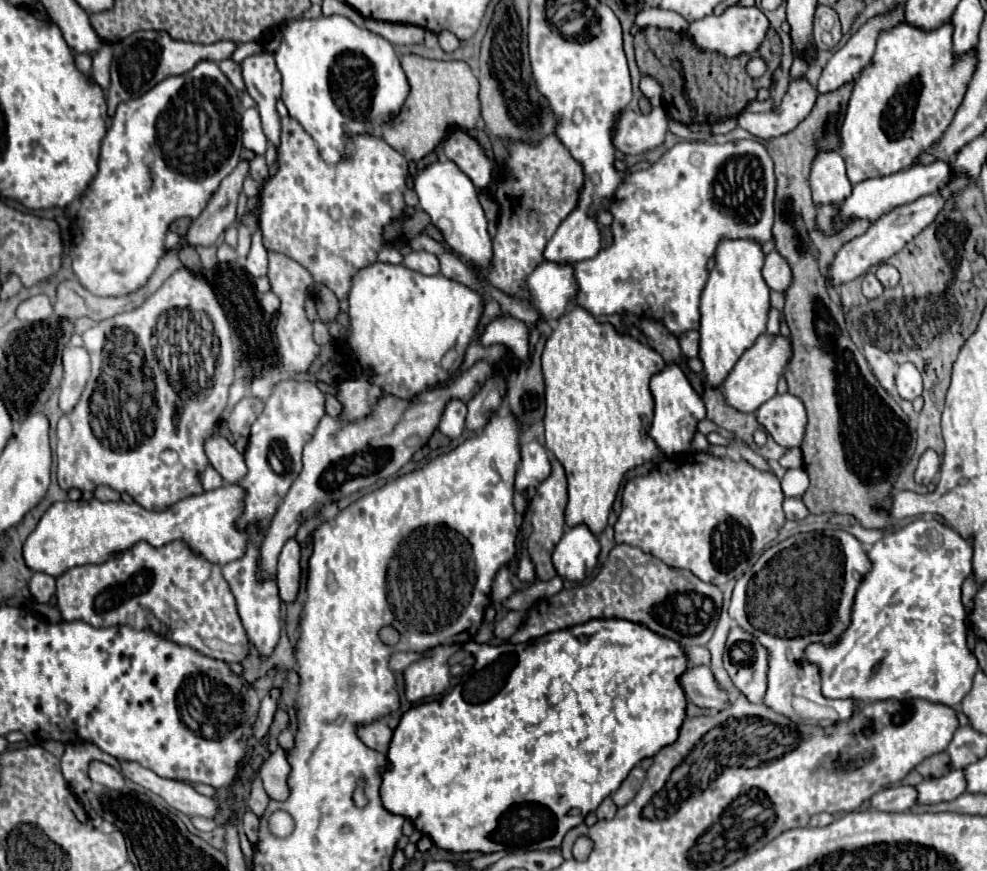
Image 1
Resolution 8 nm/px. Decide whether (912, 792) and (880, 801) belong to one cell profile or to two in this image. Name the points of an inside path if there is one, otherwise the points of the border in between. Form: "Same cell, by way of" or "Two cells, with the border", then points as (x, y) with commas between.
Same cell, by way of (894, 805)

